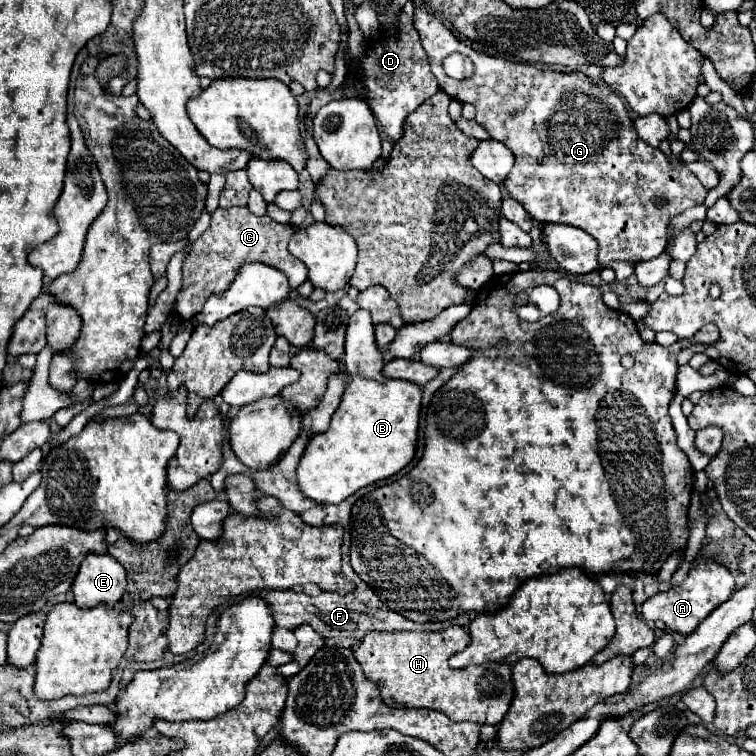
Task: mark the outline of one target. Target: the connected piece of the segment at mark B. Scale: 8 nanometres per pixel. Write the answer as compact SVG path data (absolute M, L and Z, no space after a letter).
M358 310L348 320L348 332L345 336L344 366L348 372L348 386L344 390L342 402L332 416L328 432L314 436L308 442L308 448L298 466L298 484L300 490L322 504L340 504L354 492L364 486L376 484L378 480L386 480L398 474L404 466L414 460L416 444L418 444L418 422L420 422L420 406L422 406L422 388L414 382L392 380L382 374L386 358L376 346L374 338L374 322L368 310Z

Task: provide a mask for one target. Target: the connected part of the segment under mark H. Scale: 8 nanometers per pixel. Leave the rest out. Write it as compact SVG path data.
M450 626L444 632L370 632L352 652L364 676L378 686L384 704L396 708L428 708L446 714L452 722L496 726L512 702L512 670L500 662L452 670L448 658L468 644L468 632L462 626Z

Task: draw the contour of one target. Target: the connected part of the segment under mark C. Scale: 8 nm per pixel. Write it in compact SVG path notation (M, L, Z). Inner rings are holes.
M234 206L226 210L218 208L216 212L212 212L208 230L186 252L182 264L182 288L174 302L174 314L180 320L192 320L202 312L204 302L212 294L222 294L228 290L244 262L262 262L266 266L272 266L284 272L294 288L300 286L302 282L306 282L308 270L286 248L292 236L294 230L290 224L274 222L268 216L256 216L246 206Z

